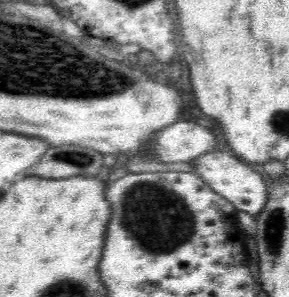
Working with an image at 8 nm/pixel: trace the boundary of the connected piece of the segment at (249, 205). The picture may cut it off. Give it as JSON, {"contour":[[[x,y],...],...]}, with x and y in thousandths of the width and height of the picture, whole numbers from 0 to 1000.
{"contour":[[[751,498],[651,545],[671,552],[675,572],[692,582],[706,613],[734,630],[734,640],[789,670],[820,707],[886,731],[920,694],[931,650],[927,623],[913,613],[907,586],[879,559],[837,545],[803,508]]]}

